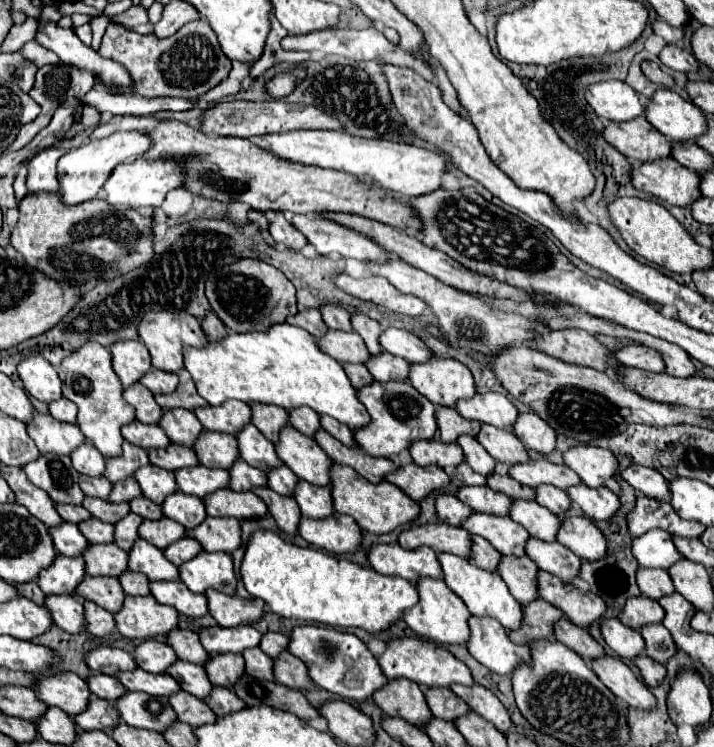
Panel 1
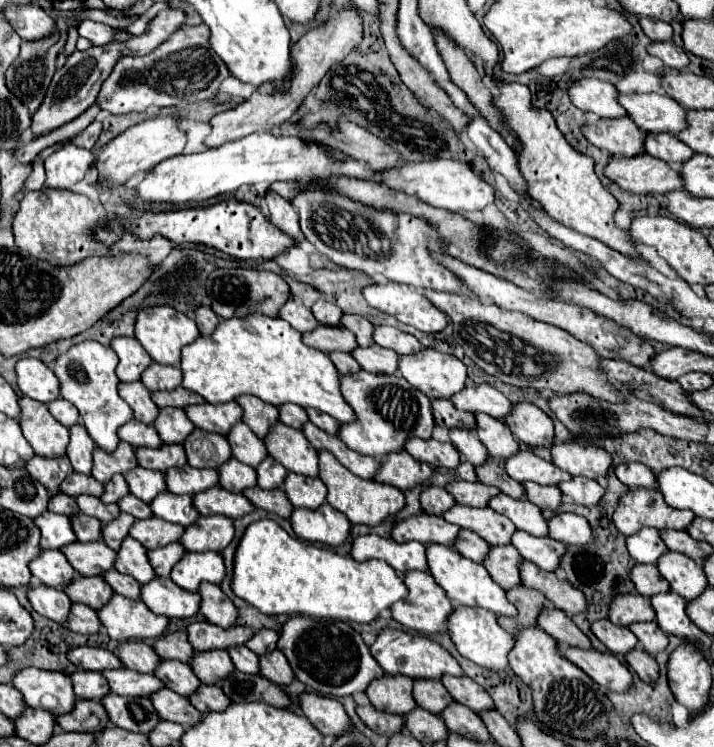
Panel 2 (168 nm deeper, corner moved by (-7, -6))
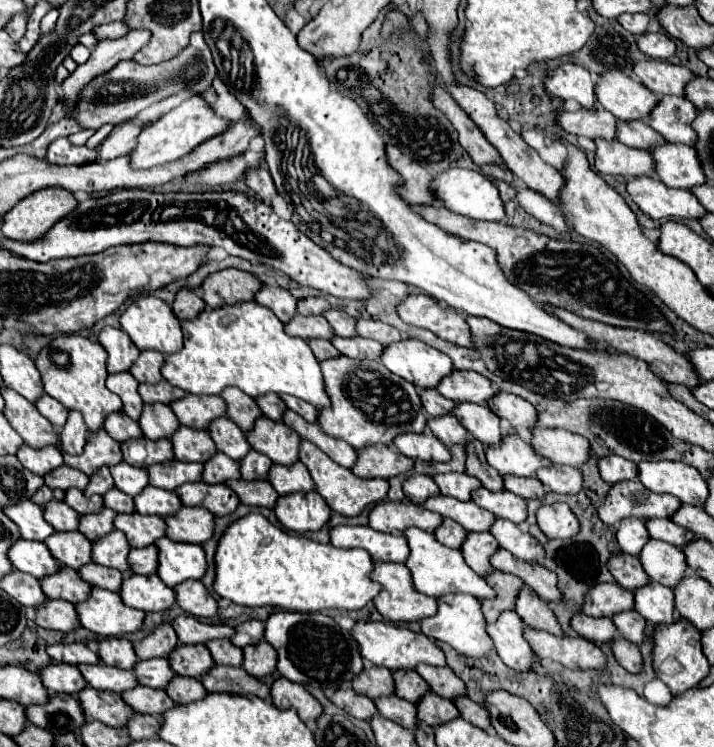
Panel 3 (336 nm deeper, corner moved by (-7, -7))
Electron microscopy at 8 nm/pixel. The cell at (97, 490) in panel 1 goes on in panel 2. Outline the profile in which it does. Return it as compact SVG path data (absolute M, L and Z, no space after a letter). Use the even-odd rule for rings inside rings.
M72 472L62 484L60 484L60 492L68 494L68 496L78 496L78 494L90 494L90 496L100 496L102 494L102 484L98 480L94 480L92 476L82 476L78 472Z

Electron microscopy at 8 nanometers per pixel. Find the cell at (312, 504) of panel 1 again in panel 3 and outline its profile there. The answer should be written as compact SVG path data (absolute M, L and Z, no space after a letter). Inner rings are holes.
M300 461L298 465L272 465L268 481L274 485L278 495L314 491L314 481L310 477L310 471Z

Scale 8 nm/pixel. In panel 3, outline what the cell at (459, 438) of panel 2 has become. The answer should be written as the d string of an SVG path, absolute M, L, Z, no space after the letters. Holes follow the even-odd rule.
M454 415L430 419L428 425L430 425L434 437L438 437L446 447L452 447L452 445L466 447L466 443L468 443L468 431L460 425L460 421L454 419Z

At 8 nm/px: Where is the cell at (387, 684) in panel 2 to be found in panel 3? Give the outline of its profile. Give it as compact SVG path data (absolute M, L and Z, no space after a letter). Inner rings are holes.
M366 667L358 677L354 677L352 689L364 697L380 699L394 695L394 677L386 667Z

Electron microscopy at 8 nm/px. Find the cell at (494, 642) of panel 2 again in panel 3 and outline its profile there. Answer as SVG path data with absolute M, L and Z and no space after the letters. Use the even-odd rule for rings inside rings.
M458 593L458 595L446 595L438 599L438 613L434 617L422 619L422 633L444 641L448 645L452 645L460 655L464 657L486 657L492 649L494 649L494 641L490 639L488 631L486 631L486 619L482 615L482 603L476 597Z

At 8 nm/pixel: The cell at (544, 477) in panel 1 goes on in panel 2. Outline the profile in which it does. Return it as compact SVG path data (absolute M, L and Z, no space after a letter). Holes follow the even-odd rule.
M518 450L514 456L506 458L504 470L510 478L518 482L532 480L538 484L558 484L572 478L568 472L558 470L552 462L546 462L530 450Z

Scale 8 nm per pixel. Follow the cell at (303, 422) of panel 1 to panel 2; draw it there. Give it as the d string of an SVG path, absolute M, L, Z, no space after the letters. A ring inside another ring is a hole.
M282 404L282 406L278 406L278 412L280 412L280 422L286 426L302 428L302 424L308 420L306 410L296 404Z

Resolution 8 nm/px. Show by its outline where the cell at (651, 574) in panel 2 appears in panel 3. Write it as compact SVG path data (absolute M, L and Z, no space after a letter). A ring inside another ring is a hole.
M626 553L614 555L608 561L608 569L614 575L614 579L628 591L634 591L634 589L650 583L650 577L644 571L644 567L642 567L638 557L630 557Z

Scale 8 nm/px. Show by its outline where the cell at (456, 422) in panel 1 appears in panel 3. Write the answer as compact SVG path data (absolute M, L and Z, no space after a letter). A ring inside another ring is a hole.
M426 389L426 391L420 395L420 399L422 399L422 405L424 405L424 409L426 409L426 413L428 413L430 417L450 415L452 409L454 409L454 405L456 405L454 401L442 397L436 389Z

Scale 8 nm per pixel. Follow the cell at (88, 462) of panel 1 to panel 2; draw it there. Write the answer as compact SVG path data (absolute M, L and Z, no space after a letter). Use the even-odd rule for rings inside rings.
M82 424L70 426L70 444L66 448L66 456L70 456L70 464L76 472L90 474L94 448L96 448L96 444ZM68 450L70 450L70 454L68 454Z

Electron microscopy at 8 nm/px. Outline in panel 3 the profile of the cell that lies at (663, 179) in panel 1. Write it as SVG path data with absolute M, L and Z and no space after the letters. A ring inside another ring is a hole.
M596 141L596 163L594 167L604 175L618 175L624 179L634 177L656 177L656 165L648 151L626 147L618 141Z

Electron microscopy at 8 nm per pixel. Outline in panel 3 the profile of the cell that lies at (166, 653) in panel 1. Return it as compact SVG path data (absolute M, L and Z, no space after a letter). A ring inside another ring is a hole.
M114 637L114 639L102 641L100 649L98 649L98 655L106 665L120 667L120 669L134 669L134 665L138 663L134 645L128 639Z

